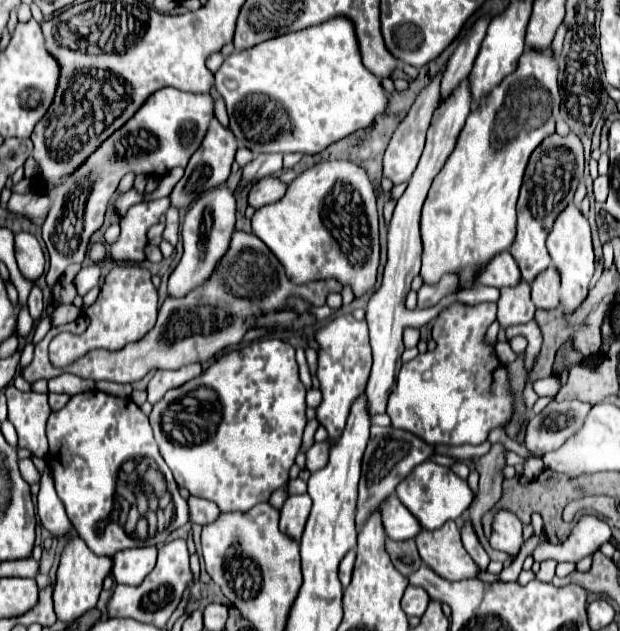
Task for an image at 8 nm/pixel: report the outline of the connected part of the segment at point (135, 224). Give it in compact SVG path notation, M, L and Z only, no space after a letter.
M168 197L150 203L140 203L128 209L120 219L120 237L110 245L112 259L116 261L144 261L146 231L158 223L158 217L170 207Z

